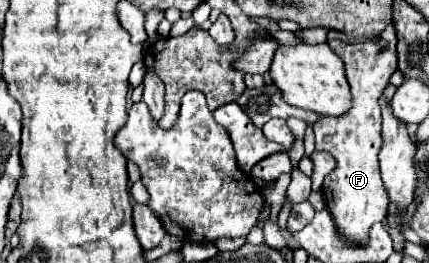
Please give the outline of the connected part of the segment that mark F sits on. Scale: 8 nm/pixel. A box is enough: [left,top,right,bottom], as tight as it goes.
[313,26,397,244]

